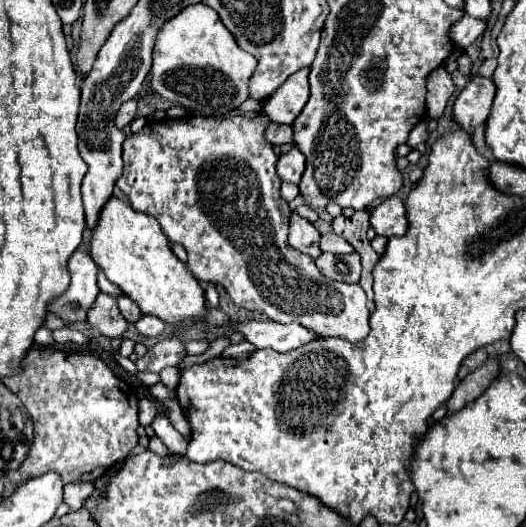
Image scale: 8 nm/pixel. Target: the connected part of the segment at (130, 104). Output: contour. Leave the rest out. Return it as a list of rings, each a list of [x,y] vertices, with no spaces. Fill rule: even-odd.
[[[130,99],[130,101],[126,101],[126,103],[120,107],[120,111],[118,111],[118,115],[116,115],[116,125],[118,125],[120,129],[124,129],[126,125],[132,123],[134,115],[136,115],[136,99]]]

